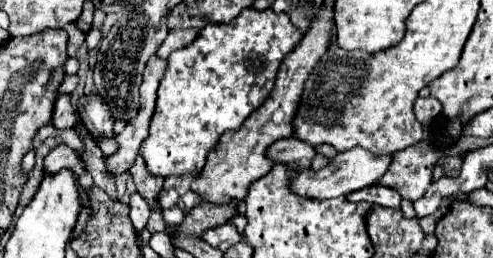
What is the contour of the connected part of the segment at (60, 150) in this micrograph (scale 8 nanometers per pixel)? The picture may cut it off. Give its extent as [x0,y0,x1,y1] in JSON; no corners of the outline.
[44,144,84,176]

